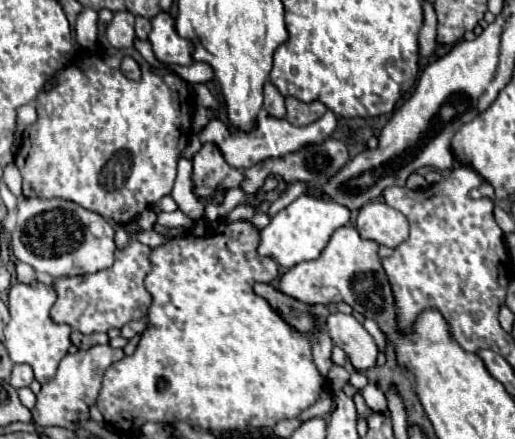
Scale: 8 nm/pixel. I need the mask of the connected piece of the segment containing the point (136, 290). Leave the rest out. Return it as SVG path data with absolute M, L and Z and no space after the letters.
M131 240L125 250L115 252L115 264L111 268L85 276L53 278L57 302L51 308L51 318L59 324L69 324L83 334L107 332L111 328L121 328L131 320L143 320L151 304L151 296L143 284L151 270L149 250L151 248L139 244L137 240Z

